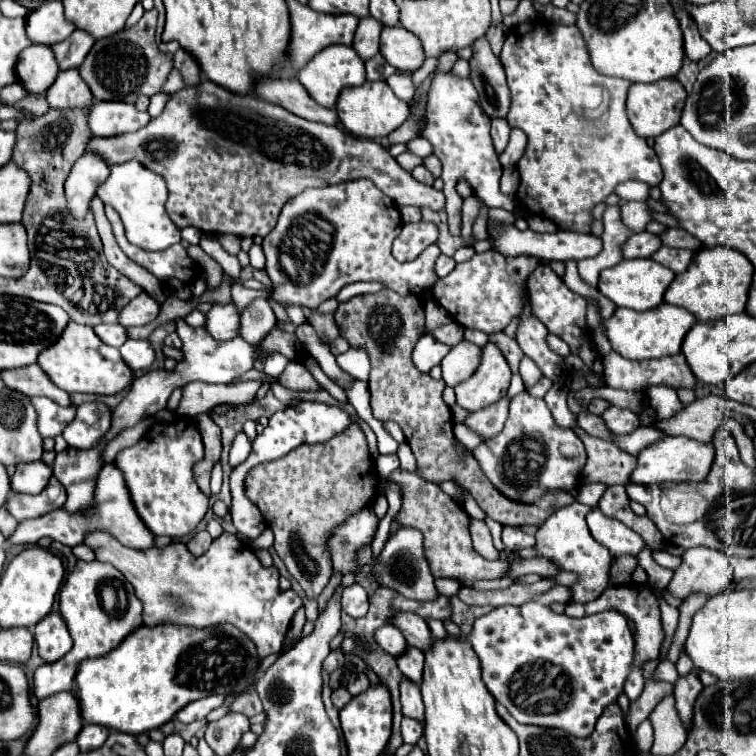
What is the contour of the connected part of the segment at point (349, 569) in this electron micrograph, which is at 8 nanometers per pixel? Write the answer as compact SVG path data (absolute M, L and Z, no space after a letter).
M363 507L357 515L351 515L343 525L333 529L333 535L327 539L327 549L330 551L331 559L333 559L333 573L359 573L359 565L357 565L357 551L365 545L371 545L375 531L377 531L377 515L373 513L373 507Z

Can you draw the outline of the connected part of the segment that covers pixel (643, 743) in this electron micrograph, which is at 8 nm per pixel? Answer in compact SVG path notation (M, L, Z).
M645 719L645 721L639 725L639 729L637 729L637 733L635 733L635 741L637 741L637 745L639 745L641 751L651 749L651 745L653 745L653 725L651 725L649 719Z

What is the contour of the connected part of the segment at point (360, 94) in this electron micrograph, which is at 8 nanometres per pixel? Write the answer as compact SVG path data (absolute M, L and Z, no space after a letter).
M365 81L361 87L345 87L345 91L341 91L337 99L337 115L343 129L353 133L355 137L365 139L387 137L409 117L409 113L409 105L401 103L401 99L393 95L391 87L385 81Z

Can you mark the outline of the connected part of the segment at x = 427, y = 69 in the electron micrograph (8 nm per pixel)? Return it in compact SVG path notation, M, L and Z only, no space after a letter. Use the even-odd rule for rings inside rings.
M429 57L429 59L423 63L423 67L421 67L417 73L413 73L413 81L415 81L417 87L421 85L421 81L425 81L425 79L437 69L437 63L439 63L437 59L431 59L431 57Z

